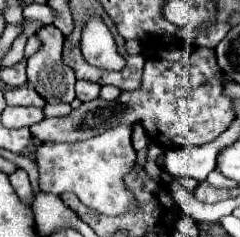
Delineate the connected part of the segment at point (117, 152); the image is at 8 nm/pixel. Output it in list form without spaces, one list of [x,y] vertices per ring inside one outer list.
[[[118,125],[86,141],[42,143],[36,149],[36,163],[40,169],[40,189],[52,195],[72,191],[84,205],[104,215],[122,215],[128,211],[138,211],[140,203],[124,183],[124,175],[134,167],[136,159],[134,147],[130,143],[130,133],[132,129],[128,125]]]

